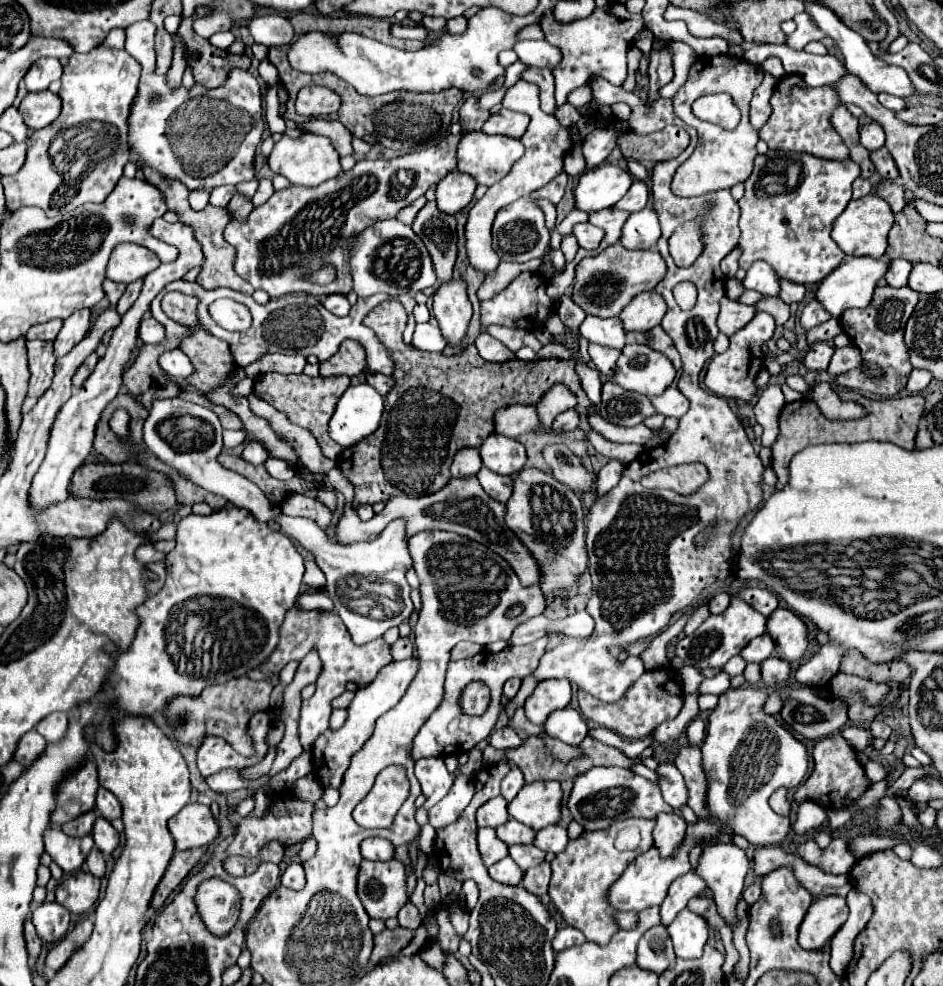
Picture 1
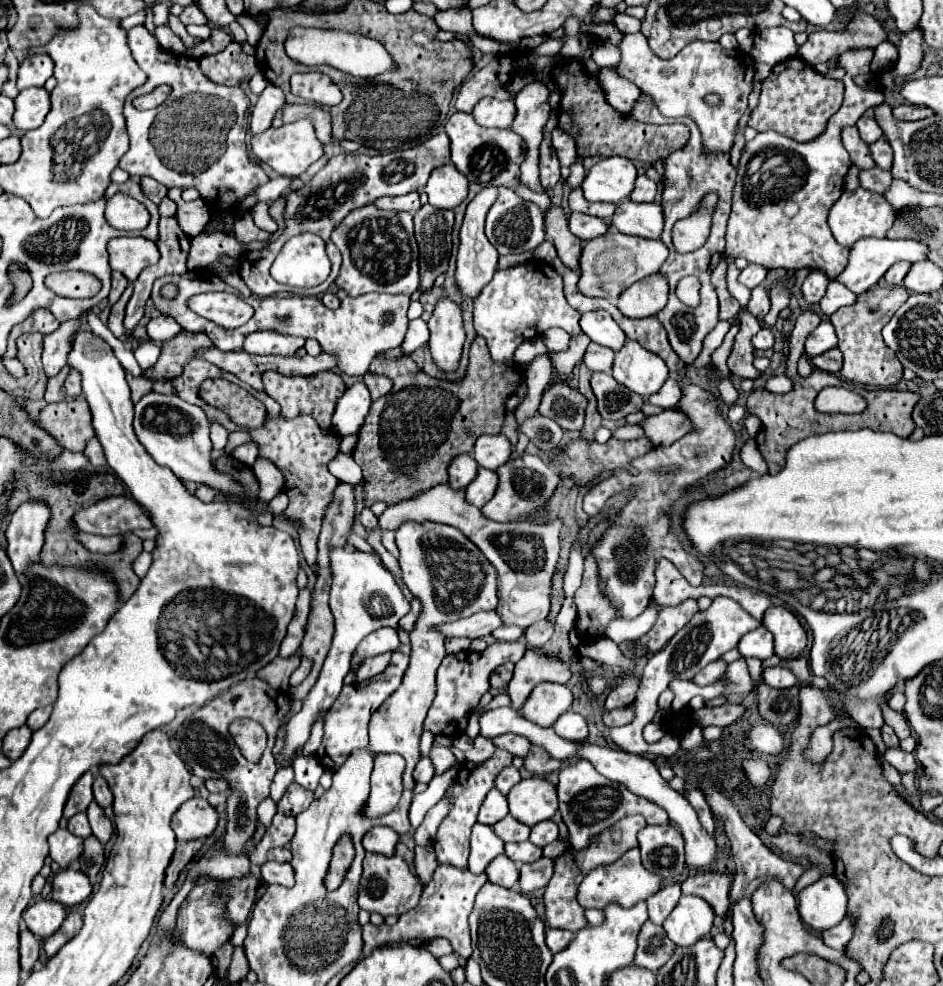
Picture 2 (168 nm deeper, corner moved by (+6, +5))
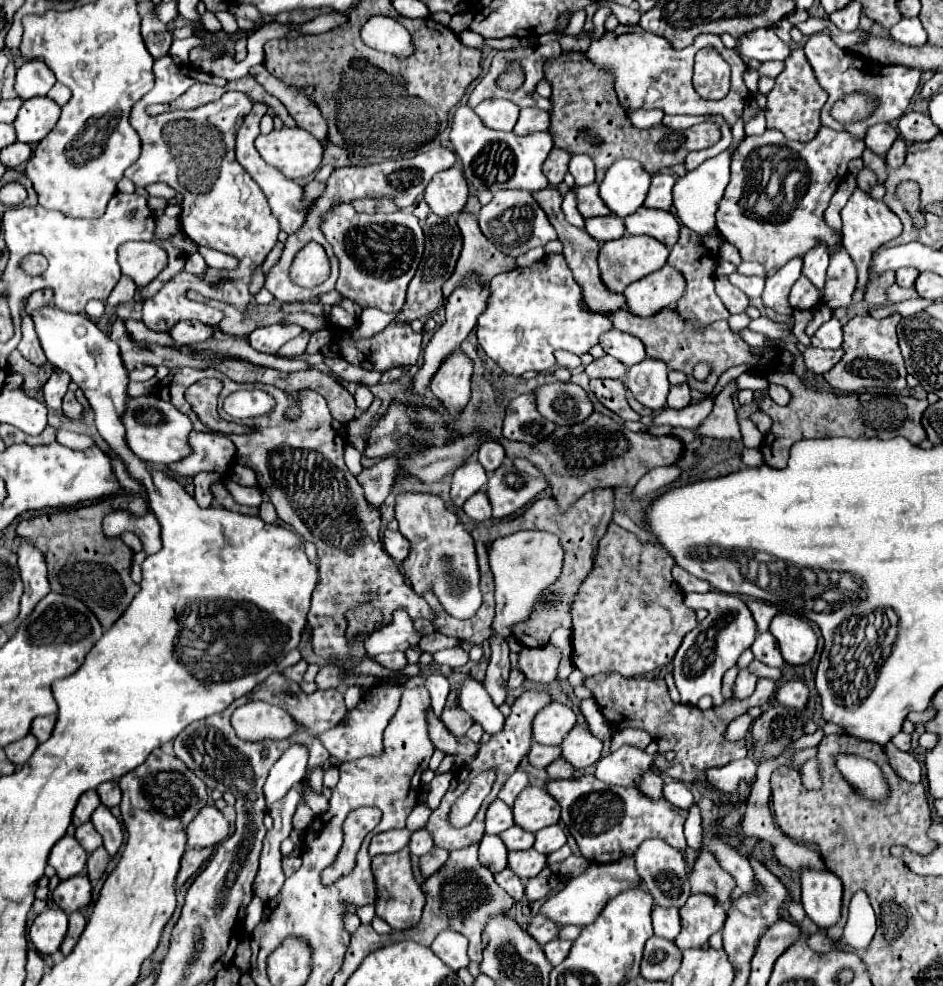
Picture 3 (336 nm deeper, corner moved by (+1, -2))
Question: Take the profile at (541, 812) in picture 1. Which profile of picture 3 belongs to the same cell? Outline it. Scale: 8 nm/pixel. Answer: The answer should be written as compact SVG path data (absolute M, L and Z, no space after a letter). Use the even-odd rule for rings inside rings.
M526 787L514 803L514 821L526 831L540 831L560 819L558 801L540 787Z

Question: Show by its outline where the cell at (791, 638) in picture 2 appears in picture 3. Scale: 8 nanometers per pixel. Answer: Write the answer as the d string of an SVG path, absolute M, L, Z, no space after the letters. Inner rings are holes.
M778 613L770 623L770 633L776 637L782 657L790 665L808 663L816 653L816 633L806 621L794 615Z

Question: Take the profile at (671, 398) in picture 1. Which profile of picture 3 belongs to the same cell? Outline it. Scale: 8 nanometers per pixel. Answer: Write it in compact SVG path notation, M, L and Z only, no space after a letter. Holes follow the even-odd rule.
M686 383L672 385L670 393L668 393L668 403L666 405L674 407L674 409L682 409L682 407L690 405L690 387Z

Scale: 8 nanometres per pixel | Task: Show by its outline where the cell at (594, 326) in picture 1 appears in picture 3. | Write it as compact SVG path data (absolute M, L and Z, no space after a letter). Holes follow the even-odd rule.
M612 329L610 333L602 335L600 345L604 347L604 351L612 357L616 357L618 361L622 361L626 367L632 367L640 361L646 359L646 347L644 343L634 337L634 335L626 335L618 329Z

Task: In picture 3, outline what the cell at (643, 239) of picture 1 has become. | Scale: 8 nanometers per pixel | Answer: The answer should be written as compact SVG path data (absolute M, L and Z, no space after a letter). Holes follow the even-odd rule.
M642 207L624 219L630 235L650 235L672 249L680 235L680 221L670 211Z

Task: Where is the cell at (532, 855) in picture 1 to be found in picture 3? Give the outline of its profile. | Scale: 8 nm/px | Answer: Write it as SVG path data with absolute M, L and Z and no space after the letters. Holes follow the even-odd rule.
M536 849L512 851L508 853L508 867L526 883L546 867L546 855L536 853Z

